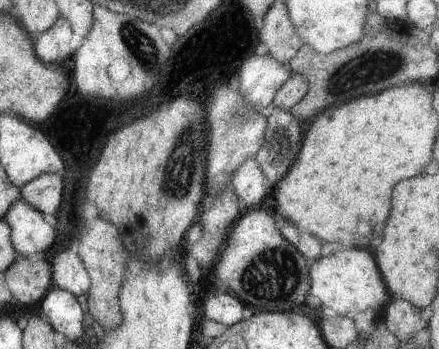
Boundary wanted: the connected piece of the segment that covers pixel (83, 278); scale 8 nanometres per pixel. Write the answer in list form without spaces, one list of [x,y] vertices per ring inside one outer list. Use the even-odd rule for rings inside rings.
[[[77,245],[57,253],[51,261],[52,286],[69,291],[75,297],[89,292],[91,278],[78,255]]]

